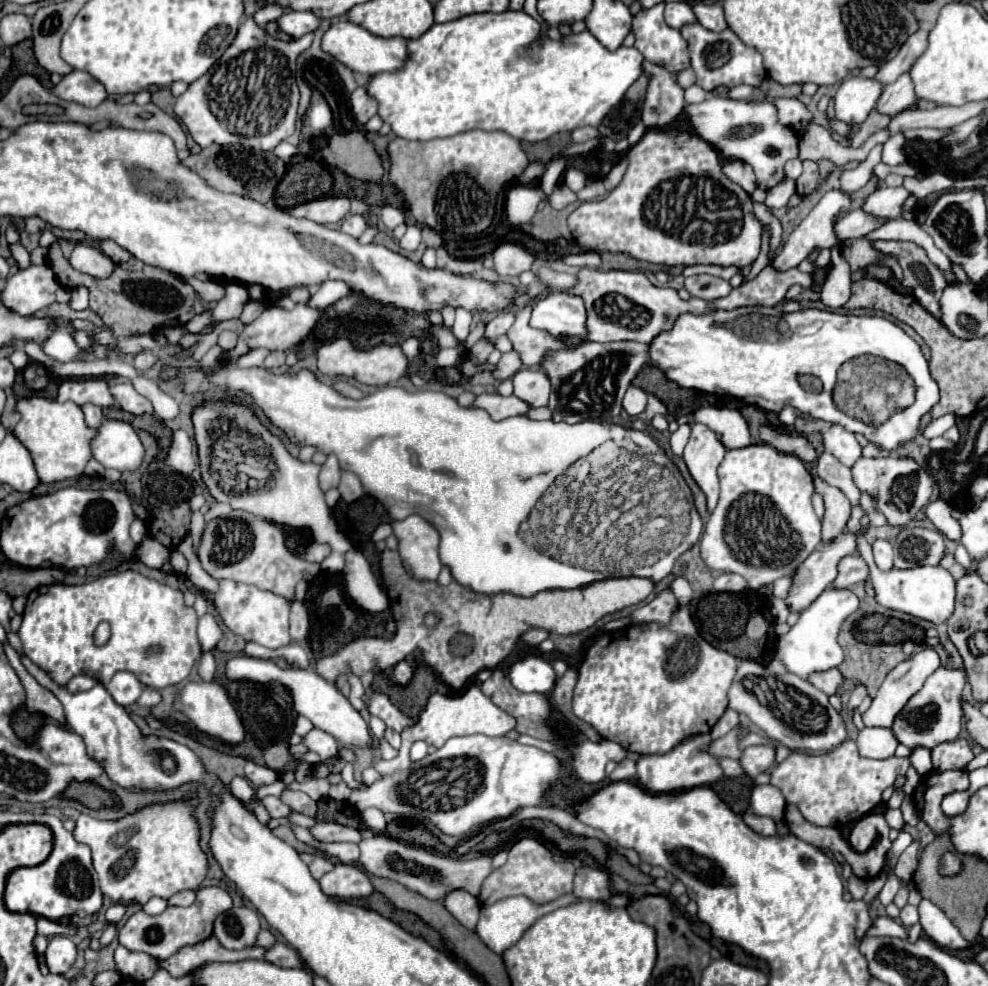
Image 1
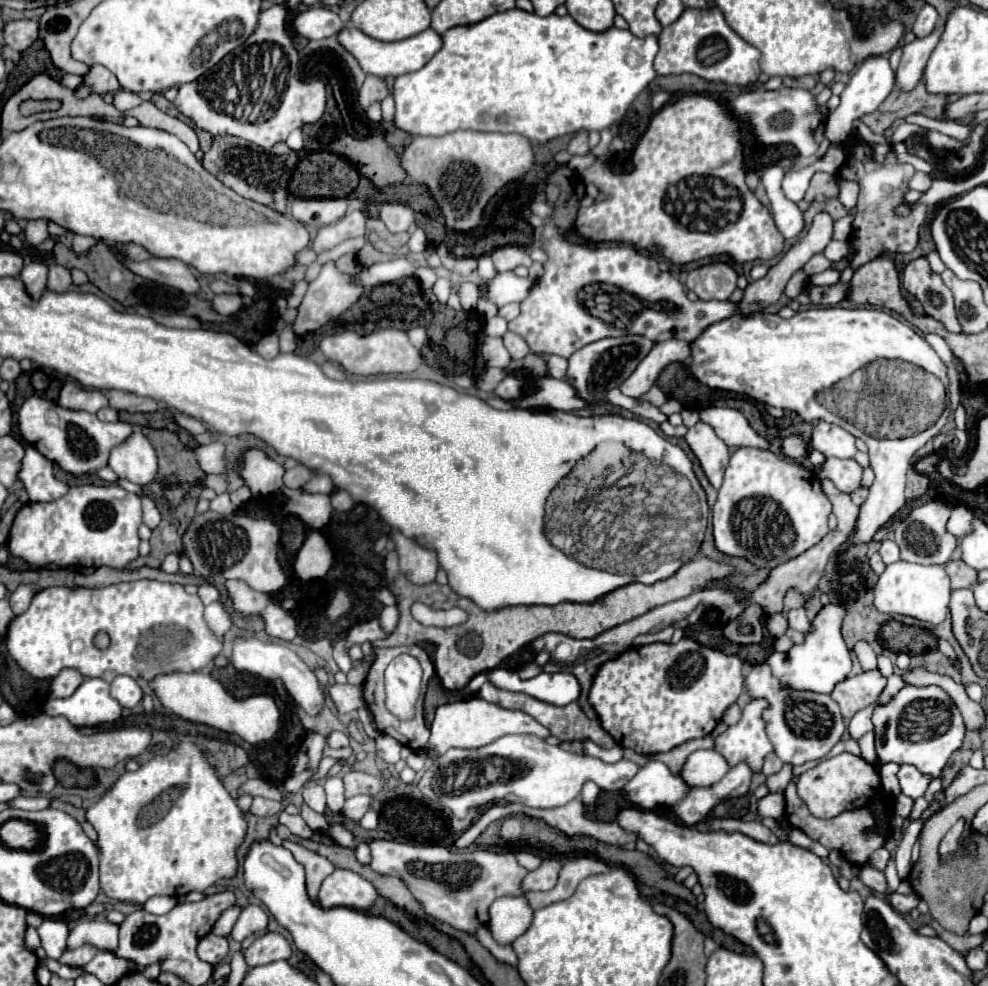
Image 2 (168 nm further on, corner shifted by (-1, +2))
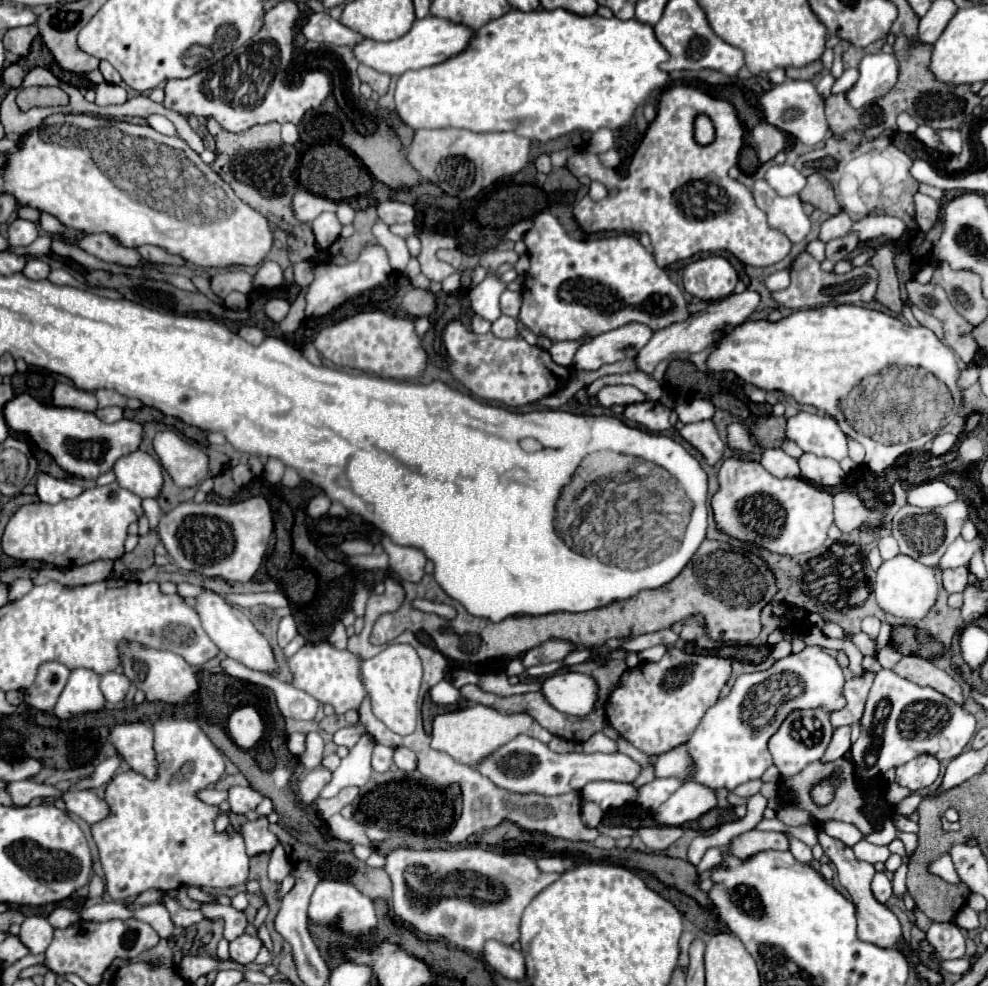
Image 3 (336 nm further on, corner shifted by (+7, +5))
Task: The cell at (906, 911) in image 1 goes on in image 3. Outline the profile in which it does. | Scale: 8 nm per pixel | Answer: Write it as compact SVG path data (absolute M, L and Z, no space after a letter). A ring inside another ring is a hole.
M876 872L874 874L872 892L874 892L876 900L882 902L882 904L886 904L890 900L890 896L892 896L892 884L890 884L890 880L888 880L888 876L884 872Z

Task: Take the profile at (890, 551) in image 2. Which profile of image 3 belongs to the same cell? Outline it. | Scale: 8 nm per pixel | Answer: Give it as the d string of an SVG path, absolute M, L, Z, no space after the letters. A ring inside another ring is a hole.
M882 536L878 540L878 550L882 554L882 560L890 560L898 554L898 542L892 536Z

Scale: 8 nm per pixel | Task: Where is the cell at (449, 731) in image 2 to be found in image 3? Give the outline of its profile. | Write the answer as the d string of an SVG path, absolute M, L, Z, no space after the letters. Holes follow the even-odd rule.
M470 704L466 708L454 710L454 712L438 714L434 718L432 728L434 728L432 748L450 754L454 760L458 760L460 764L466 764L466 766L478 764L478 760L482 760L484 756L494 752L494 748L506 744L508 740L512 740L518 734L534 736L534 738L542 740L544 744L548 744L550 738L552 738L552 734L546 732L546 728L542 728L528 714L522 714L522 712L520 714L502 714L502 712L498 712L494 708L488 708L488 706L482 706L482 704Z

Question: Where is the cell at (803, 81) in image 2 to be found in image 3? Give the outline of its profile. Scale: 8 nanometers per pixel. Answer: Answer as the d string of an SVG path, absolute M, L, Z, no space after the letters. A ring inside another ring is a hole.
M820 60L812 62L808 66L802 66L802 68L788 68L786 70L786 76L790 80L814 80L820 74L822 74L822 62Z

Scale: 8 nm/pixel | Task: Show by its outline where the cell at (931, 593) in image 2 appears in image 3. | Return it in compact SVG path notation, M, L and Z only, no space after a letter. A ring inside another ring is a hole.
M902 554L892 560L886 560L876 572L874 594L876 594L878 606L892 616L902 616L910 620L926 618L938 598L938 582L934 576L934 568L924 566L922 562L910 556L902 556Z

